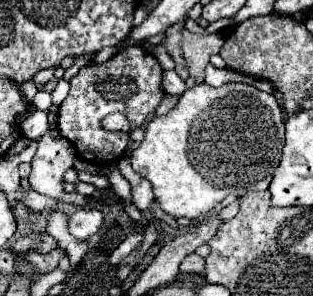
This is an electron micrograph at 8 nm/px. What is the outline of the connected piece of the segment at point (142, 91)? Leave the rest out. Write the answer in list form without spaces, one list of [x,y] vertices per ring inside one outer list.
[[[132,45],[118,51],[112,59],[104,63],[82,67],[70,79],[70,93],[62,101],[58,111],[58,127],[62,137],[72,141],[76,153],[82,159],[86,159],[88,163],[106,165],[106,159],[118,159],[124,153],[130,141],[130,133],[104,131],[100,121],[114,111],[122,111],[124,115],[130,117],[132,127],[144,125],[162,99],[164,91],[162,91],[160,63],[148,49]]]

